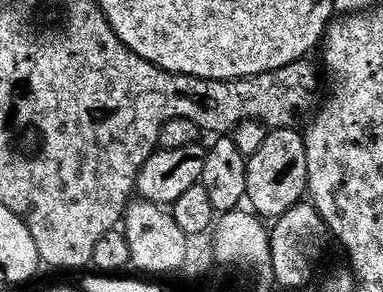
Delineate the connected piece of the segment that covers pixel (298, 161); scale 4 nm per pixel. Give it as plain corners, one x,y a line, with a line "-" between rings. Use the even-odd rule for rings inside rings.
283,125
266,134
264,145
247,160
248,185
246,198
249,208
266,221
279,219
307,194
307,149
305,136

